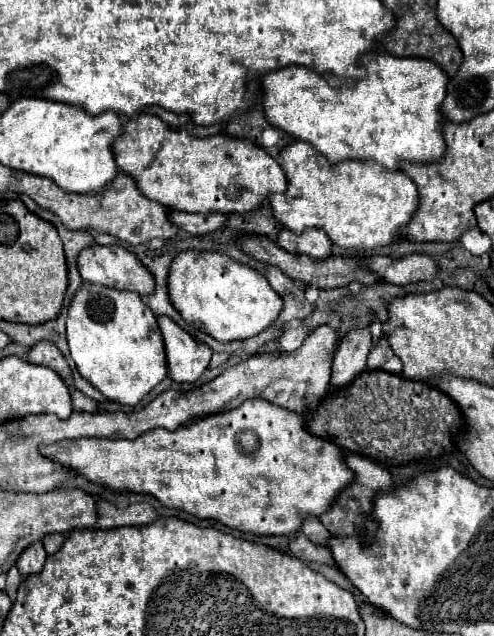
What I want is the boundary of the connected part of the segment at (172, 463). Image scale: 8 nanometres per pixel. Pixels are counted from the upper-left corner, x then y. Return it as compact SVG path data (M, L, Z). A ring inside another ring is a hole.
M247 400L235 410L191 420L173 432L155 428L135 440L79 438L45 446L41 454L67 468L75 468L91 482L115 490L151 494L167 508L183 510L203 520L213 518L227 528L251 534L297 534L305 518L327 512L335 492L341 492L351 484L345 452L319 436L311 436L311 432L303 428L303 414L275 408L275 404L267 404L267 400Z

